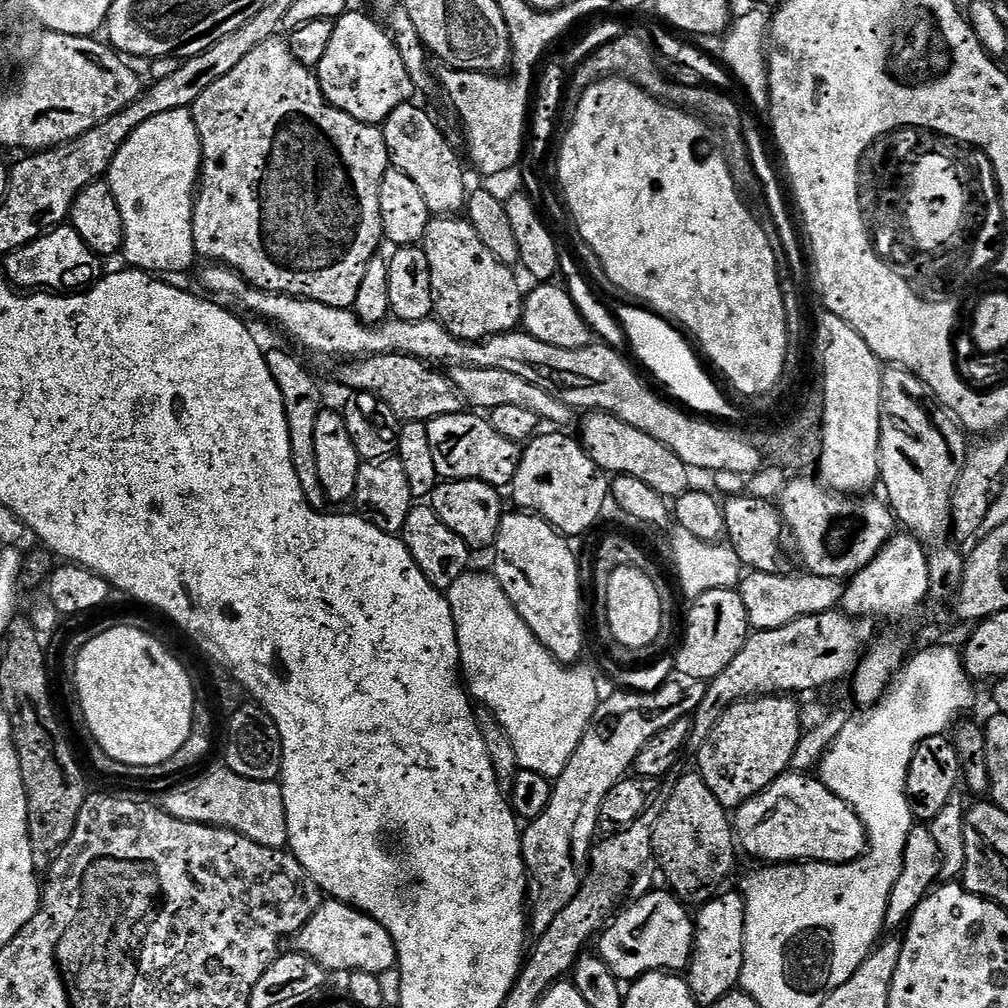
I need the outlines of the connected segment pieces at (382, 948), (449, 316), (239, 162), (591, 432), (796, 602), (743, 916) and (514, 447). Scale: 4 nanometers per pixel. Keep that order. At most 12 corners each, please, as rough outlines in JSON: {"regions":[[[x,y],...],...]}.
{"regions":[[[325,899],[296,933],[295,951],[332,974],[398,964],[373,916]],[[470,219],[428,223],[436,312],[458,339],[521,327],[525,289]],[[287,39],[194,106],[196,250],[352,308],[383,131]],[[589,411],[579,439],[608,474],[667,498],[693,469],[658,438]],[[752,570],[738,591],[755,631],[831,612],[841,581]],[[721,894],[699,909],[686,979],[701,1005],[737,991],[748,904]],[[472,410],[427,421],[444,480],[511,485],[521,445]]]}

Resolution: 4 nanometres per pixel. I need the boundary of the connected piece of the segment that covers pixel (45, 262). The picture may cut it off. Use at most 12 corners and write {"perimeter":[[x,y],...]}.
{"perimeter":[[71,226],[11,253],[28,290],[76,294],[106,275]]}

